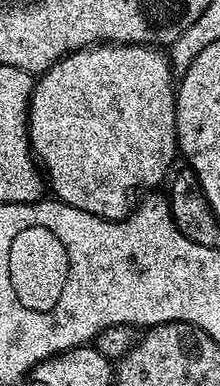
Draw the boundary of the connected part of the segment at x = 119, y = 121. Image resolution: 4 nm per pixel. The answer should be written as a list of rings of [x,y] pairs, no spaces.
[[[99,43],[91,48],[83,48],[64,56],[54,66],[39,73],[32,86],[32,97],[28,103],[28,146],[33,157],[42,165],[47,187],[51,195],[64,204],[74,206],[78,210],[86,210],[103,220],[125,220],[132,209],[140,203],[149,190],[156,190],[160,183],[169,175],[168,167],[178,160],[176,143],[176,89],[174,73],[169,57],[164,56],[159,47],[147,44],[106,44]]]

